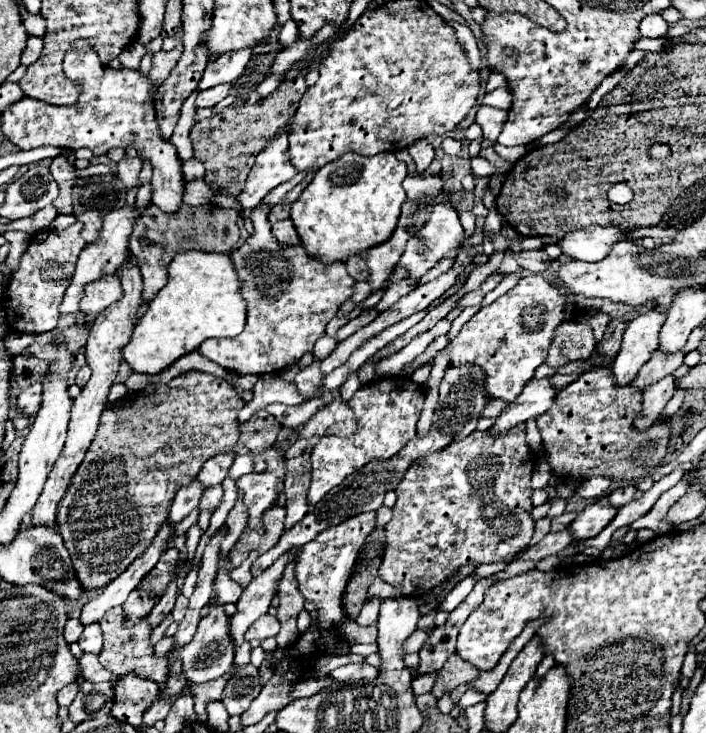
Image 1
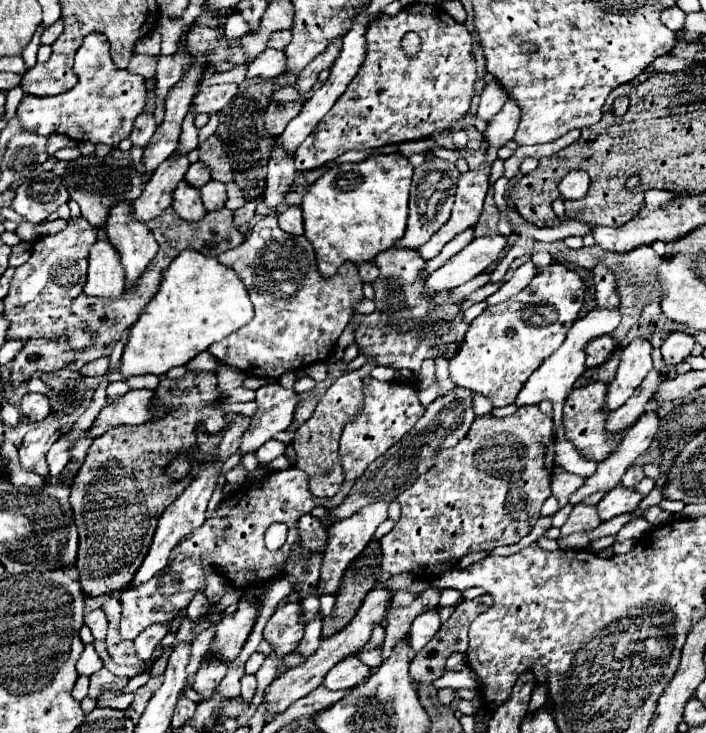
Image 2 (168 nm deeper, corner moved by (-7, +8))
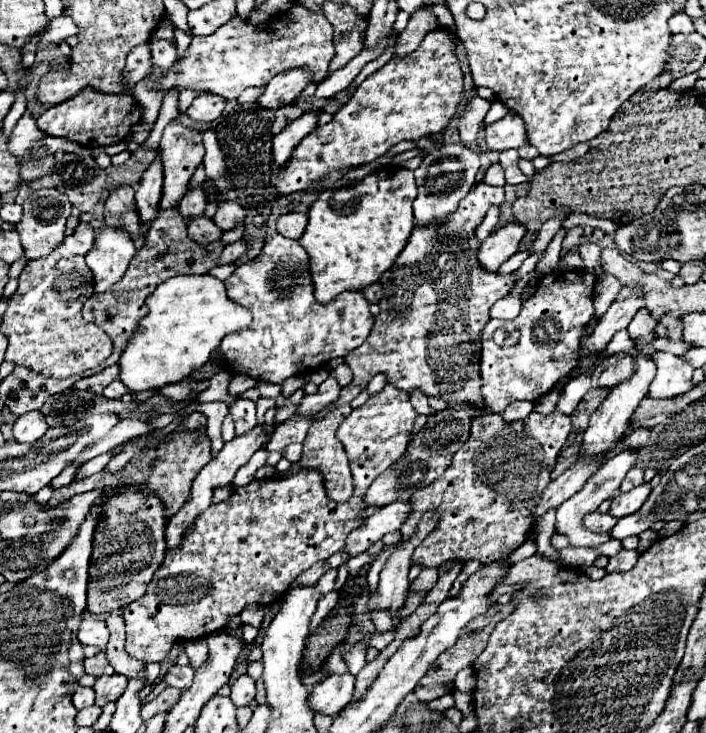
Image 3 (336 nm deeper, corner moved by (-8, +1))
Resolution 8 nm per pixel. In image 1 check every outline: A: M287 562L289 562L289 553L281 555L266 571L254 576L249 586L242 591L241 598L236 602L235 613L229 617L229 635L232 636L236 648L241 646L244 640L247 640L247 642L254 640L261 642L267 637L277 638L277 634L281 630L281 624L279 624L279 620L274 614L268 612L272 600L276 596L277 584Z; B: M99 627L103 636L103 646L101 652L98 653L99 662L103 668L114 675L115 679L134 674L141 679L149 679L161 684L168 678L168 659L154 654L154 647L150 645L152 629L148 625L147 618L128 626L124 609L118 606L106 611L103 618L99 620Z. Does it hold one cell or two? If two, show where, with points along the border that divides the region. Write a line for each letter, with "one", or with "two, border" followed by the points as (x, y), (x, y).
A: two, border (267, 612), (247, 629), (243, 636), (244, 639)
B: one

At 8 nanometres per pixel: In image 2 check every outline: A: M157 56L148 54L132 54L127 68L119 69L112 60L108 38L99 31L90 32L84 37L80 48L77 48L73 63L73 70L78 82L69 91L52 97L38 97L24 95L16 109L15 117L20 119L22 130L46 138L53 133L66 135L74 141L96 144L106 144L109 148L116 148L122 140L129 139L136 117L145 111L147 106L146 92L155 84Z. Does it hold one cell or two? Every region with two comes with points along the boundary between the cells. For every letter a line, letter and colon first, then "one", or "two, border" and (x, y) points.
A: two, border (126, 68), (139, 74), (146, 81), (147, 88)

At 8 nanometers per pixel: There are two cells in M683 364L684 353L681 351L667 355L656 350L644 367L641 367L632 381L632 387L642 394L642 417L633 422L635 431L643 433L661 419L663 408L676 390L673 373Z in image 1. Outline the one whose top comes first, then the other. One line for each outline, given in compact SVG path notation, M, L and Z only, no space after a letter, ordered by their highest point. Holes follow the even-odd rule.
M656 350L653 352L651 359L645 362L644 367L641 367L641 370L635 376L634 381L632 381L632 387L643 394L650 384L658 383L661 379L667 378L668 375L673 374L683 364L684 353L681 351L667 355L662 351Z
M673 374L661 379L658 383L652 383L642 394L642 417L633 422L633 428L643 433L652 427L654 422L660 420L660 415L671 400L676 390L676 378Z

